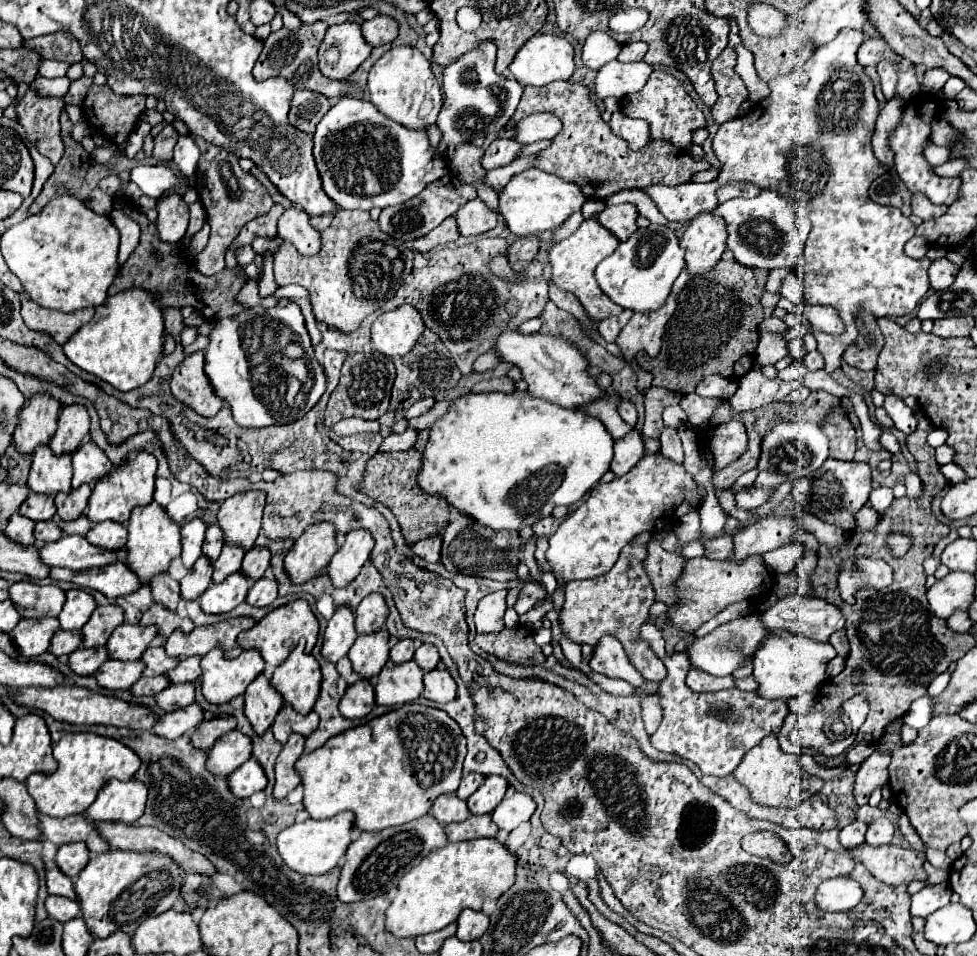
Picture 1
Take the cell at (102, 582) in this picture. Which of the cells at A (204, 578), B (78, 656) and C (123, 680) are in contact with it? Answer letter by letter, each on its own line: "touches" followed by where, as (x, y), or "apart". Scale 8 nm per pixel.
A: apart
B: apart
C: apart

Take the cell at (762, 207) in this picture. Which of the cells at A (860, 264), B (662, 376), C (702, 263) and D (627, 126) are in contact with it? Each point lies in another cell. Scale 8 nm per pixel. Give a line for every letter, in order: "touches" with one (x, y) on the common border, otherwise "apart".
A: touches (798, 207)
B: touches (750, 266)
C: touches (726, 228)
D: apart

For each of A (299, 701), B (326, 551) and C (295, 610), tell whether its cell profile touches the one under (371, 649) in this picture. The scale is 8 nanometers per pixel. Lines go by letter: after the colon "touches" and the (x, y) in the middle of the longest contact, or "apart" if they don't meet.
A: apart
B: apart
C: apart

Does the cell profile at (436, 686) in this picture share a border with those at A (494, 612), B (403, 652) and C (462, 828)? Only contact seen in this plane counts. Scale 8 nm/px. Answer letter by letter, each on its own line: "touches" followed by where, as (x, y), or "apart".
A: apart
B: apart
C: apart

